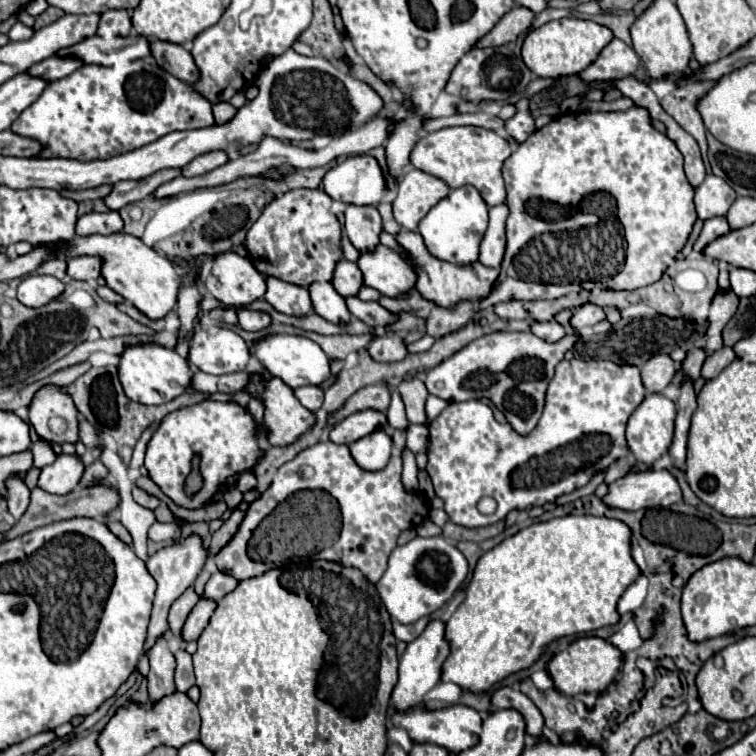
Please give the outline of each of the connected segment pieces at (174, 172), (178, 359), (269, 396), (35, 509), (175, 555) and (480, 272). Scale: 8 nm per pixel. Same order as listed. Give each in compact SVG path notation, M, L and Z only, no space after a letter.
M169 168L163 172L155 172L155 176L147 176L143 180L125 180L123 184L113 184L111 194L105 196L103 202L109 210L121 210L127 204L133 204L133 202L139 202L139 200L151 196L151 192L155 188L177 178L179 174L181 174L179 168Z
M145 344L145 346L127 348L121 354L119 380L129 400L139 404L165 404L177 398L179 394L183 394L191 386L193 372L189 368L187 358L179 356L175 350L157 344Z
M251 376L251 382L247 386L247 390L261 398L265 404L265 418L263 418L263 426L269 430L269 442L273 446L289 446L293 442L299 440L299 436L303 436L307 430L311 430L315 426L315 414L309 412L293 394L293 388L289 388L287 384L283 384L283 380L273 378L269 382L263 382L259 376Z
M37 486L31 492L31 504L27 508L27 512L19 518L19 522L5 534L5 540L13 540L21 534L27 534L35 528L59 522L59 520L69 520L69 518L95 518L99 522L105 520L105 516L115 510L119 506L119 494L113 488L107 486L91 486L91 488L75 488L73 492L65 494L65 496L55 496L51 494L53 500L43 500L43 490Z
M189 536L183 542L177 542L175 546L163 548L159 552L155 552L149 560L147 560L147 570L149 574L157 580L157 592L155 592L155 602L153 602L153 614L151 614L151 624L147 628L147 640L145 640L145 648L143 652L147 654L151 650L151 644L155 644L155 640L159 640L159 636L163 636L167 632L167 614L171 604L187 590L193 586L197 574L201 572L203 564L207 560L207 550L203 546L203 540L199 536Z
M401 230L397 234L397 240L411 254L411 258L415 262L413 266L417 270L417 290L425 300L431 300L443 308L453 308L461 300L477 302L477 300L487 298L491 294L491 284L495 284L495 280L499 276L497 268L487 268L479 262L475 262L471 266L455 266L455 264L437 260L427 252L427 248L425 248L425 244L417 232L403 232Z

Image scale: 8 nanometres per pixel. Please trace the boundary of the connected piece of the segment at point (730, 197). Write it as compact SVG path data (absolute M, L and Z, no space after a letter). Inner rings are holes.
M709 174L703 184L695 190L695 206L699 218L705 222L715 216L725 216L729 206L735 202L735 190L715 174Z

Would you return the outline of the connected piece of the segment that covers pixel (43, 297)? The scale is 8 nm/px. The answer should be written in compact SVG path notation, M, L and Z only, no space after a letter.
M27 276L17 288L17 300L29 308L41 308L61 296L65 284L55 276Z

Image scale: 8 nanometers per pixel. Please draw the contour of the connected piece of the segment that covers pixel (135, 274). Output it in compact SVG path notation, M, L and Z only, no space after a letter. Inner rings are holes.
M111 234L111 236L83 236L73 240L69 246L59 248L59 254L65 258L75 258L81 254L89 256L101 256L103 258L103 268L101 274L107 280L107 286L121 294L125 300L129 300L139 312L143 312L151 320L165 318L169 312L175 310L177 306L177 286L179 286L179 276L175 272L175 266L169 258L161 256L157 250L145 246L139 238L129 236L129 234Z

